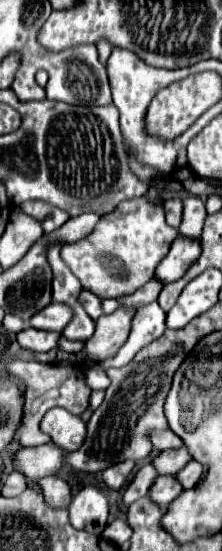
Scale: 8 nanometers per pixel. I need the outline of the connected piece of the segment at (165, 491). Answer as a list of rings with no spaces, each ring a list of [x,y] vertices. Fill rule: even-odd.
[[[170,474],[170,476],[158,476],[156,484],[152,486],[150,496],[152,496],[152,500],[156,500],[156,504],[170,506],[172,500],[176,500],[182,490],[184,488],[182,488],[182,484],[178,482],[178,478],[174,474]]]

